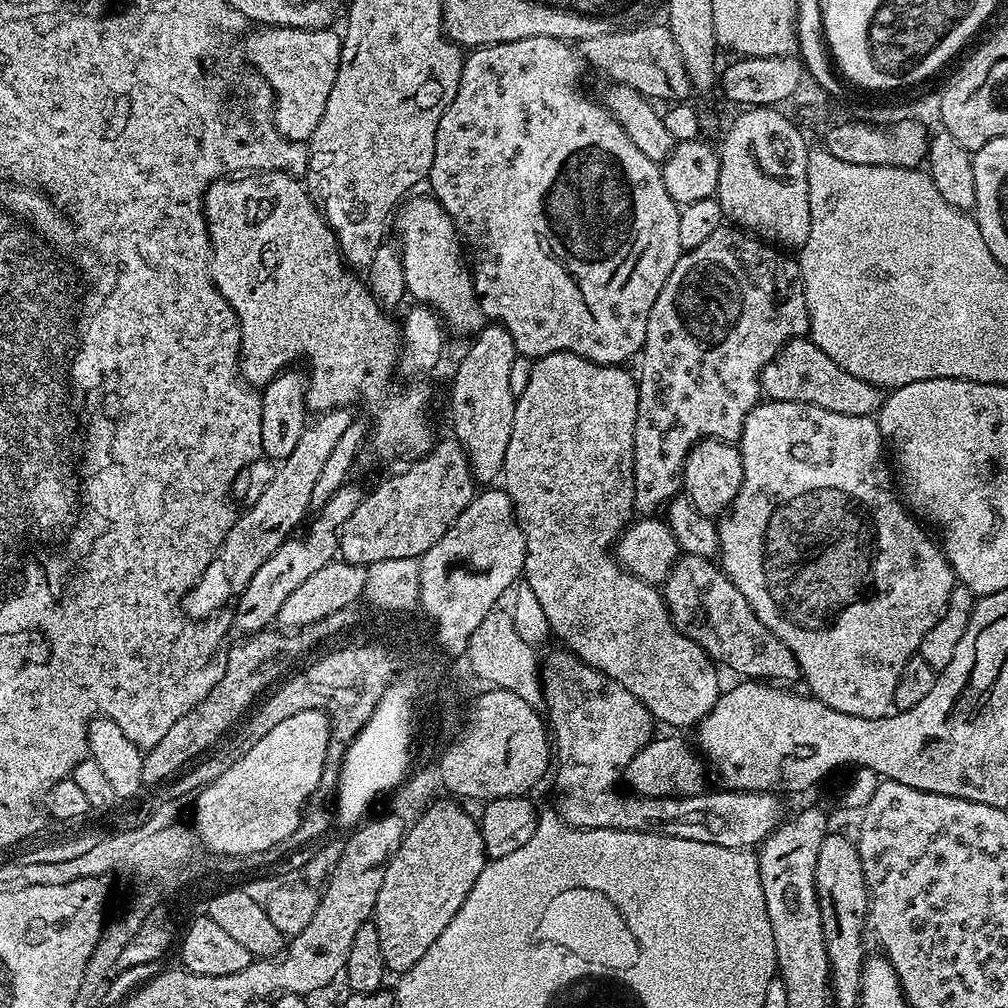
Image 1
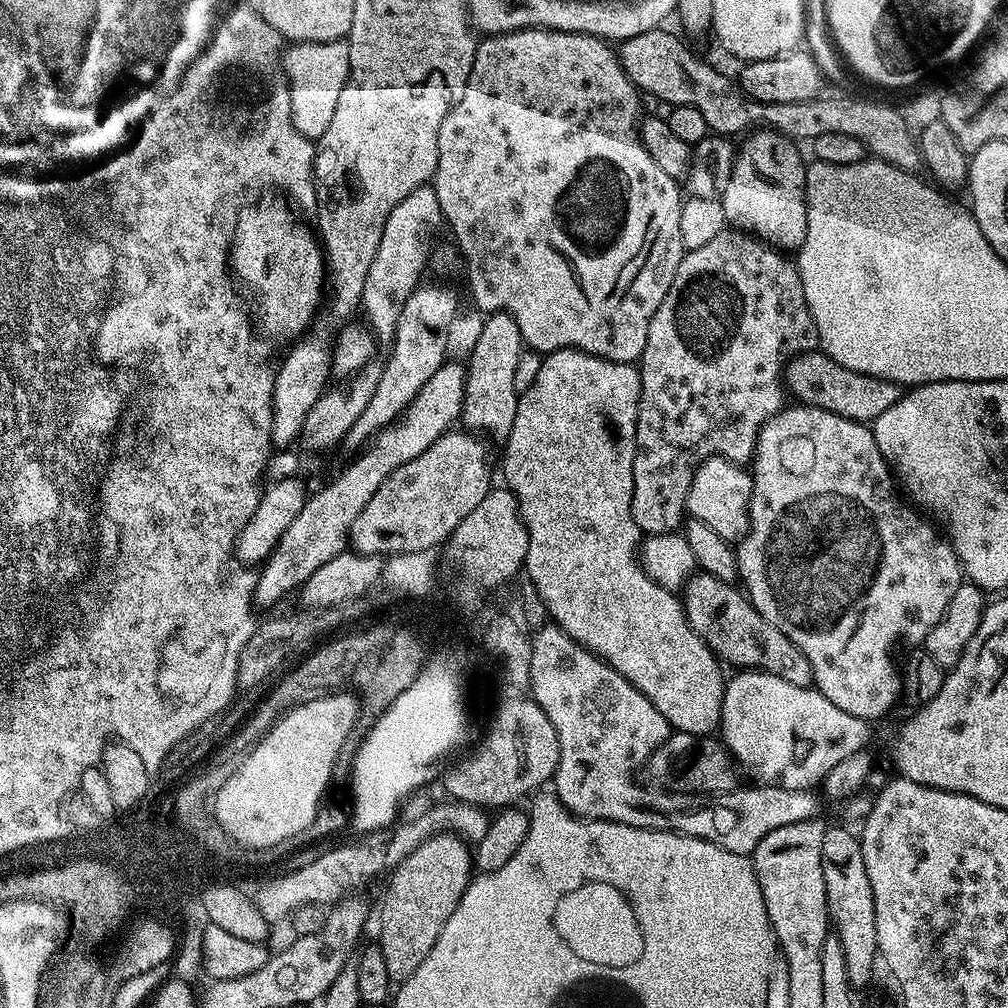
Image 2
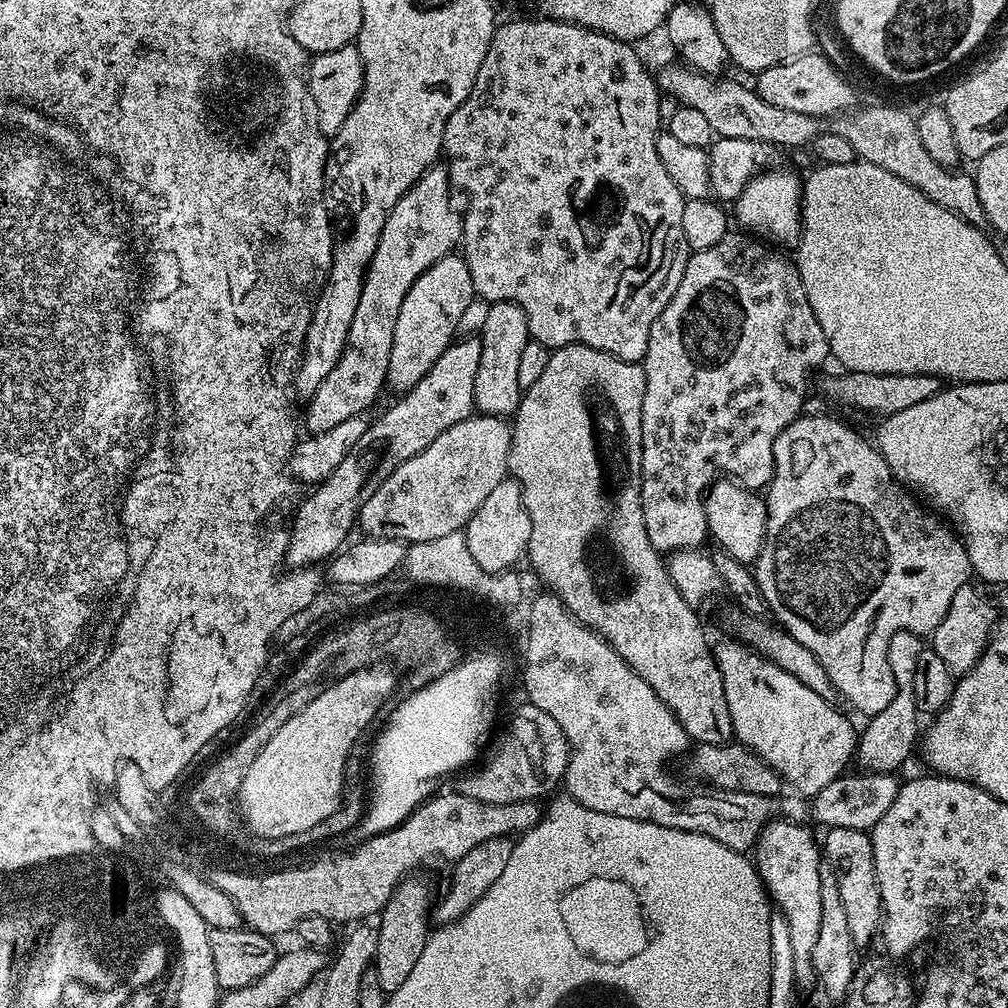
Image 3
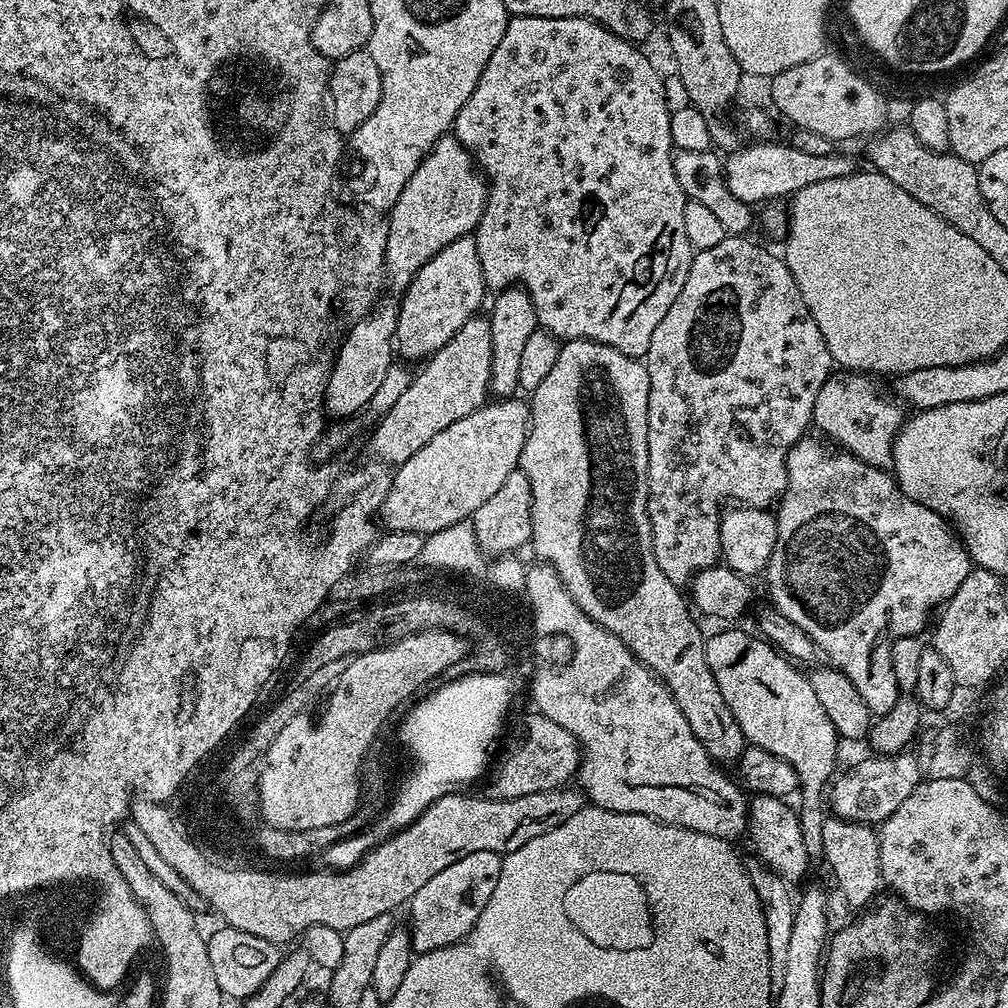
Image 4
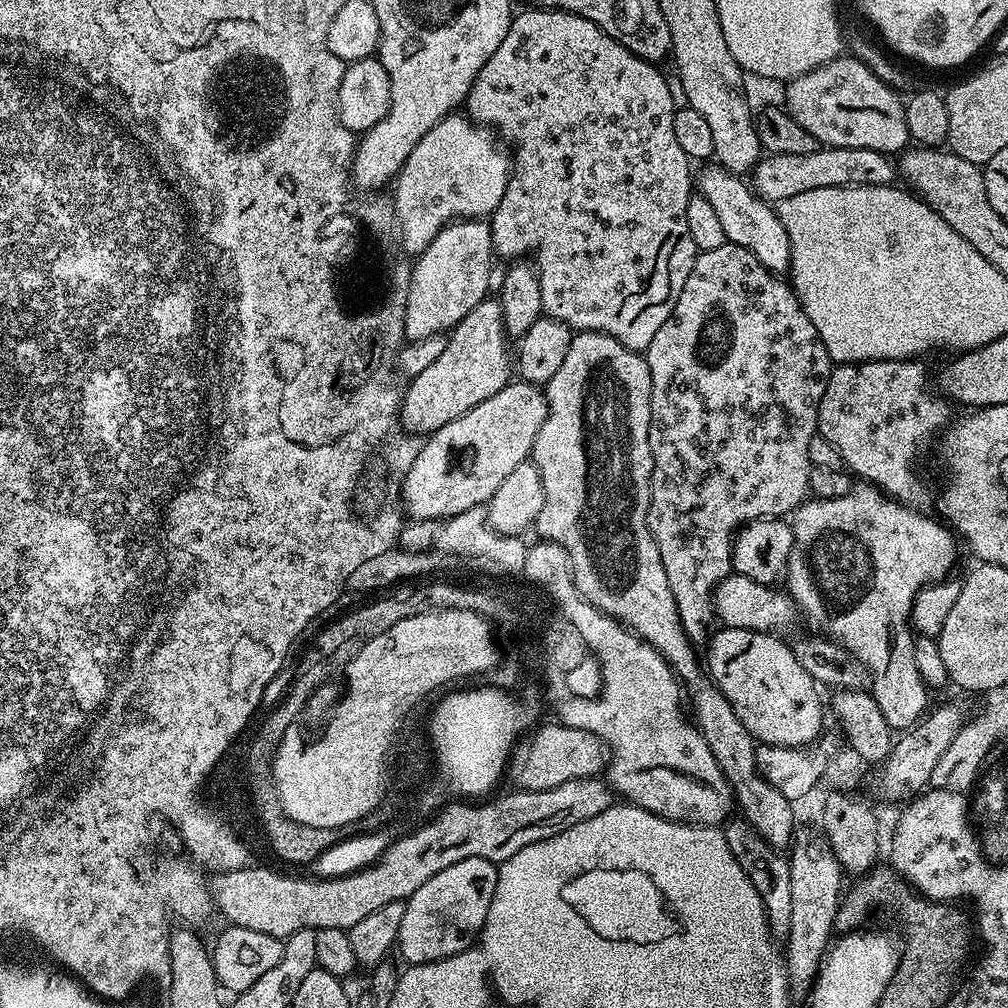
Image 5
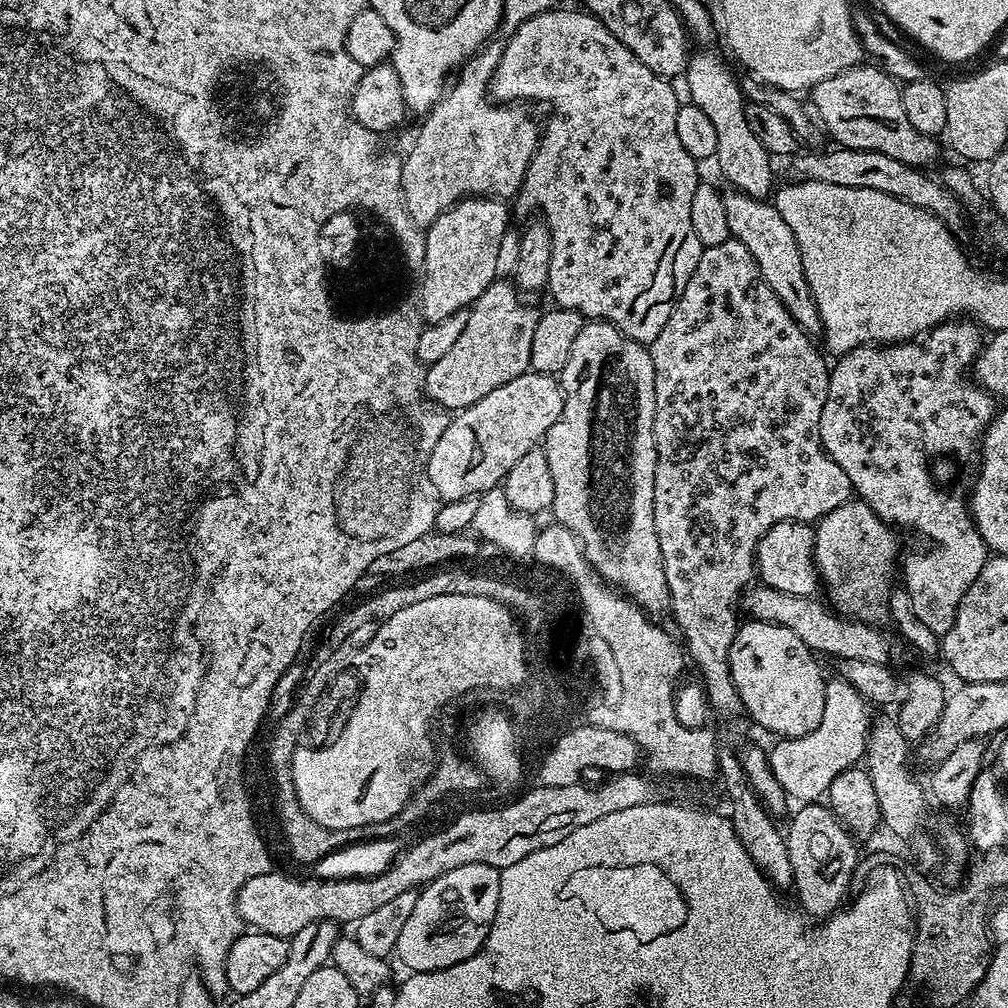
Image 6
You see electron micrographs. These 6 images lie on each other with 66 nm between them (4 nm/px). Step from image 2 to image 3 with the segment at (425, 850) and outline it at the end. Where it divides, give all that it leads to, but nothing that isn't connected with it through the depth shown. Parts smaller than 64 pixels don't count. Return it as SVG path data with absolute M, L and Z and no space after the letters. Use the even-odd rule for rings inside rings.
M405 878L402 883L400 883L396 888L396 893L393 894L392 900L384 907L384 911L379 913L378 921L380 920L380 924L377 923L376 929L379 934L378 936L378 950L376 951L376 957L373 960L373 969L378 974L379 985L382 986L384 992L386 994L391 994L394 990L398 990L399 986L402 986L404 982L406 982L407 977L414 970L414 965L418 962L418 957L422 954L422 950L425 949L425 942L428 941L430 935L430 927L428 928L428 916L430 920L430 913L433 911L434 908L434 896L431 896L428 893L428 888L426 885L423 884L420 880L412 880L416 878Z

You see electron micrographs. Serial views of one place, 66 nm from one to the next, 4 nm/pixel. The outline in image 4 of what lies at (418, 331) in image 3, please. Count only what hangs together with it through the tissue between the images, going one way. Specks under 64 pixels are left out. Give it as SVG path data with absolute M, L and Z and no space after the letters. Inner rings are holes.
M471 235L442 246L410 282L404 295L399 297L396 314L396 334L394 348L405 361L427 361L433 356L466 322L481 311L480 303L484 300L486 289L482 278L482 266L478 262L478 250Z

